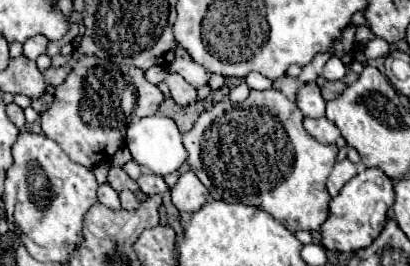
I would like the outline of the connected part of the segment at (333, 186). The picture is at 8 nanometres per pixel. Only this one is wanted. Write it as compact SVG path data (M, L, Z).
M349 159L337 163L337 165L333 167L329 179L327 179L327 191L329 191L329 195L331 195L331 197L337 197L337 193L341 191L341 187L343 187L353 175L357 175L357 165L353 165Z

